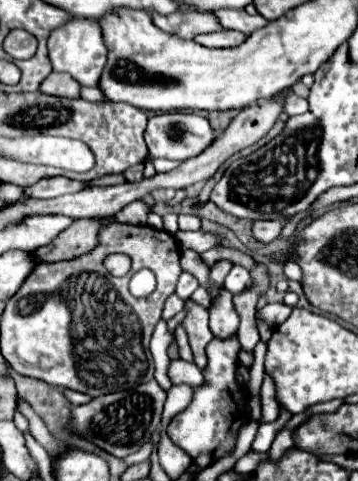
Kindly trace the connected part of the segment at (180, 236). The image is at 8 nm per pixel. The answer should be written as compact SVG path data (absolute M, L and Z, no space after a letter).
M199 229L197 231L178 231L175 237L181 250L192 249L201 254L218 245L216 235Z

